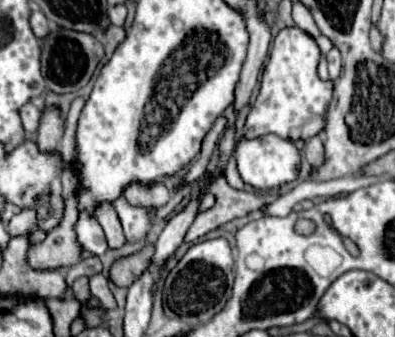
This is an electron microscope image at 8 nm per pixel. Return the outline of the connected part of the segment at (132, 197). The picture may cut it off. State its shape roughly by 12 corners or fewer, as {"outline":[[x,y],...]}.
{"outline":[[161,181],[131,184],[123,197],[132,205],[163,207],[171,193]]}

